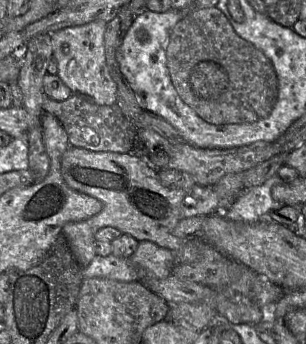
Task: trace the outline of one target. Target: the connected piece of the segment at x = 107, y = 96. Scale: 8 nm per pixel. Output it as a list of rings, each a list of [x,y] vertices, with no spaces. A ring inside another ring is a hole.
[[[92,21],[72,26],[51,34],[52,58],[57,62],[57,76],[72,95],[96,105],[115,105],[118,87],[110,75],[105,55],[104,34],[106,22]]]

